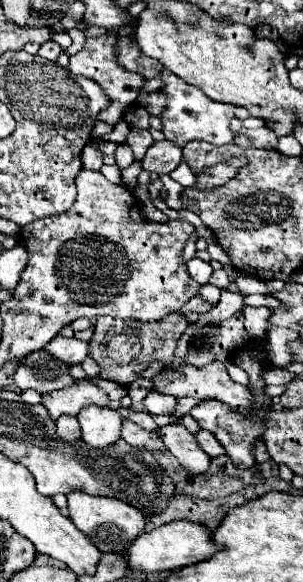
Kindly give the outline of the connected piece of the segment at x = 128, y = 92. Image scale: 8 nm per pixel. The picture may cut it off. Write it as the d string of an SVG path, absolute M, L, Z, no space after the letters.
M104 34L104 36L96 36L96 38L86 38L84 48L70 58L70 72L72 74L80 74L80 76L86 76L86 78L98 80L100 86L104 86L104 92L112 98L112 104L108 106L108 110L98 114L98 120L102 120L102 122L106 122L110 126L116 126L124 118L124 114L132 106L138 104L138 92L146 84L144 76L134 74L130 70L124 70L124 66L118 64L118 60L116 60L116 42L118 42L116 34Z

